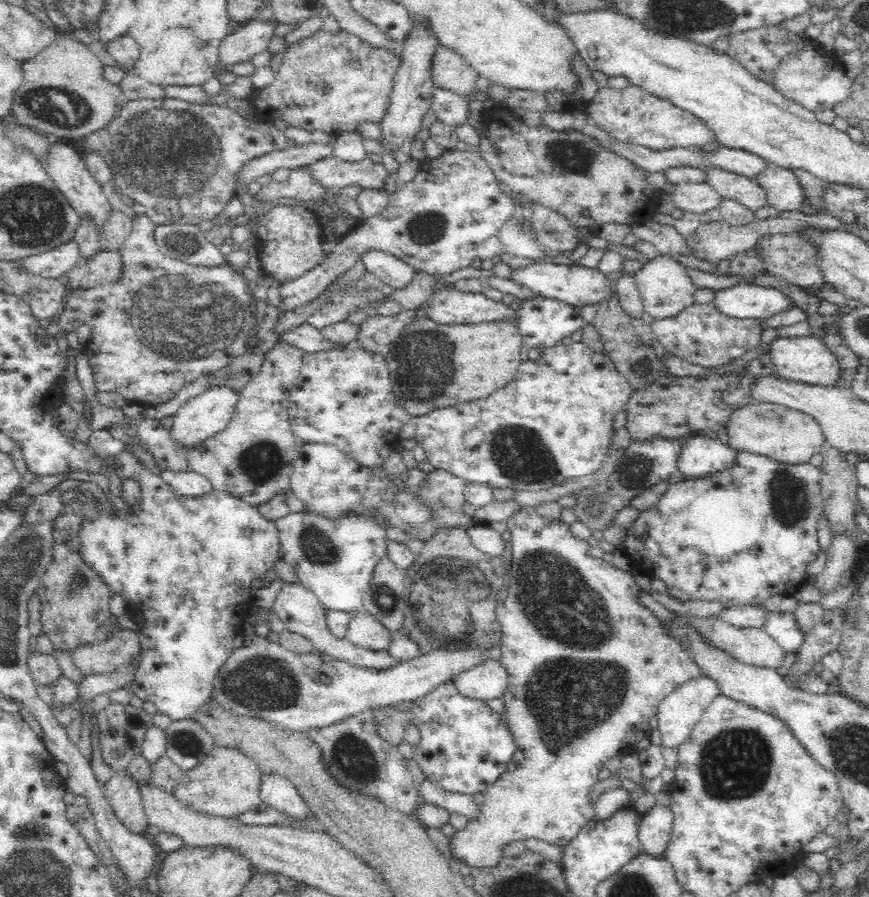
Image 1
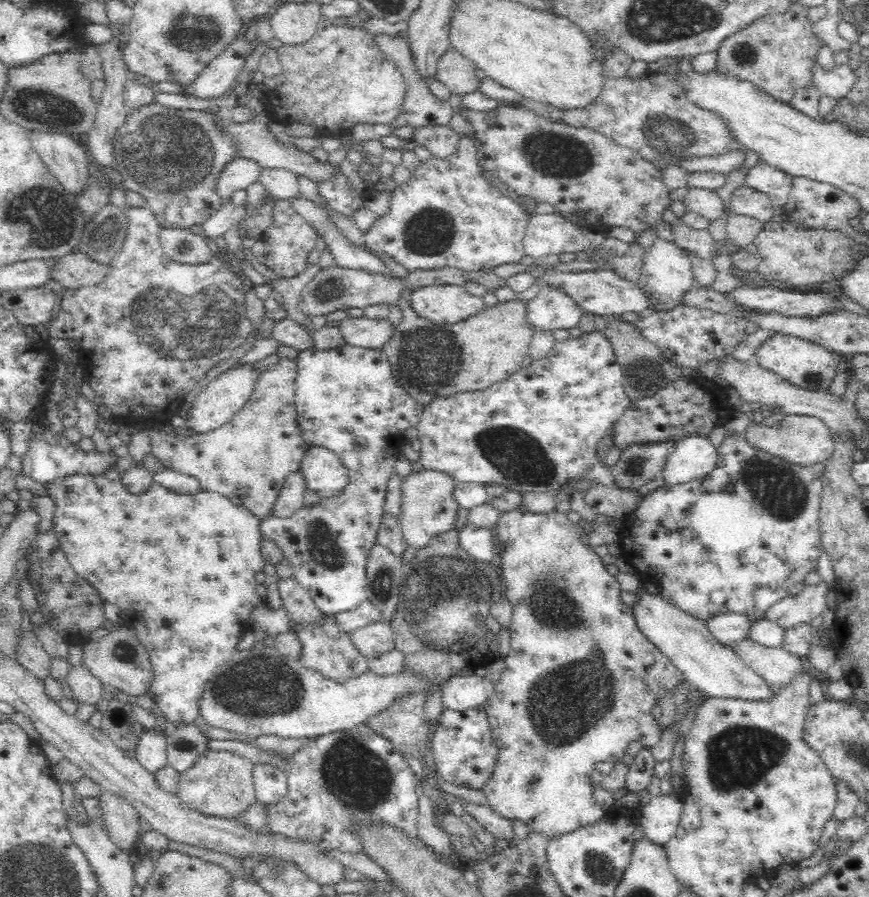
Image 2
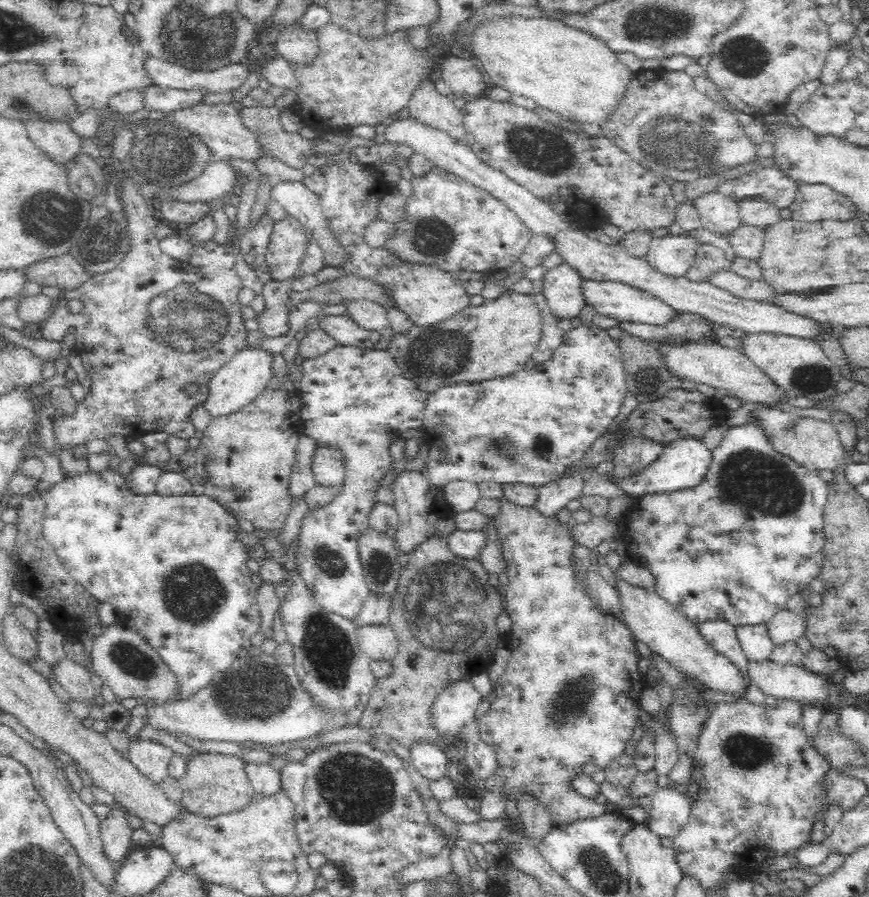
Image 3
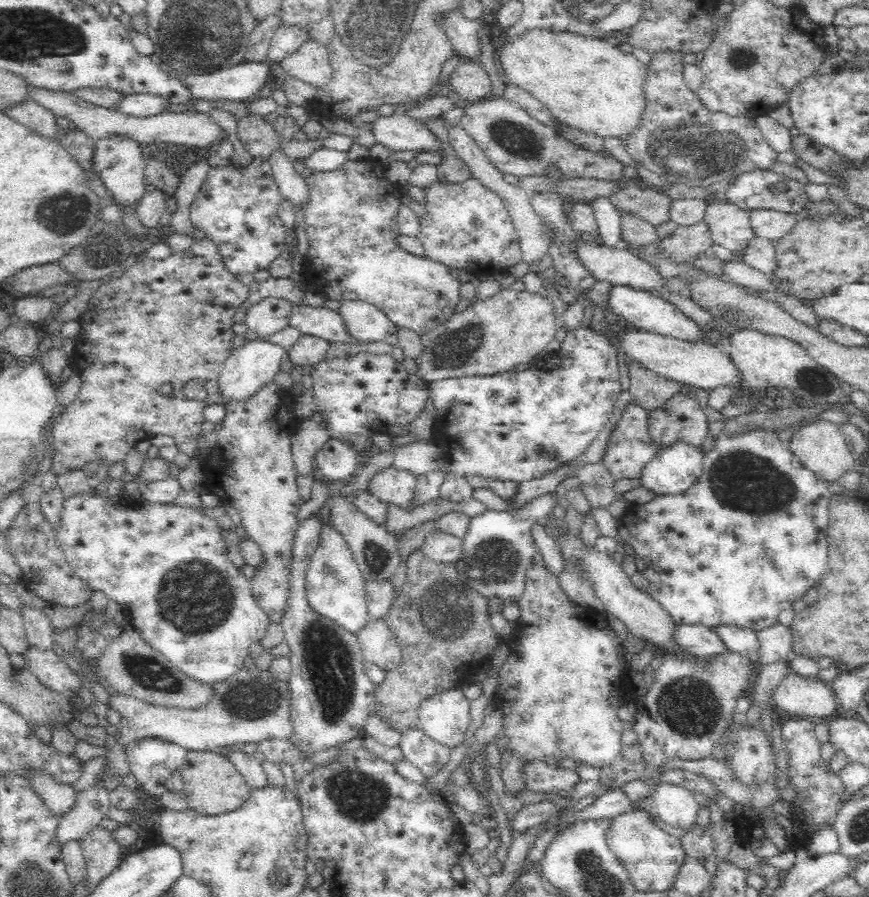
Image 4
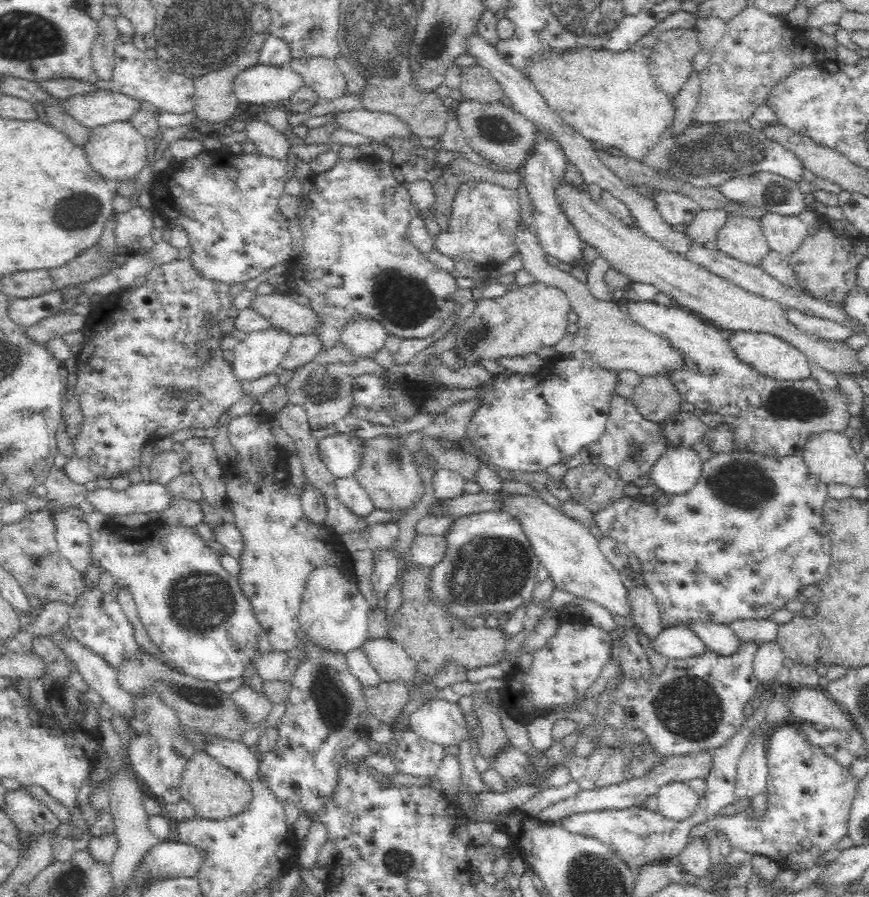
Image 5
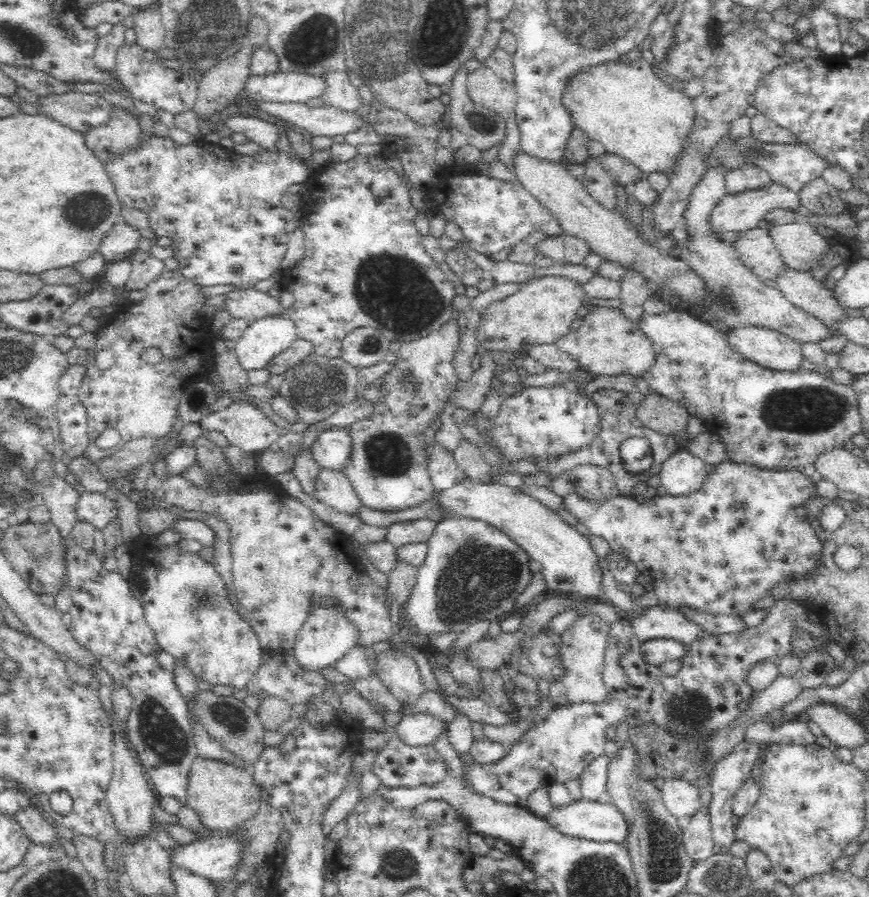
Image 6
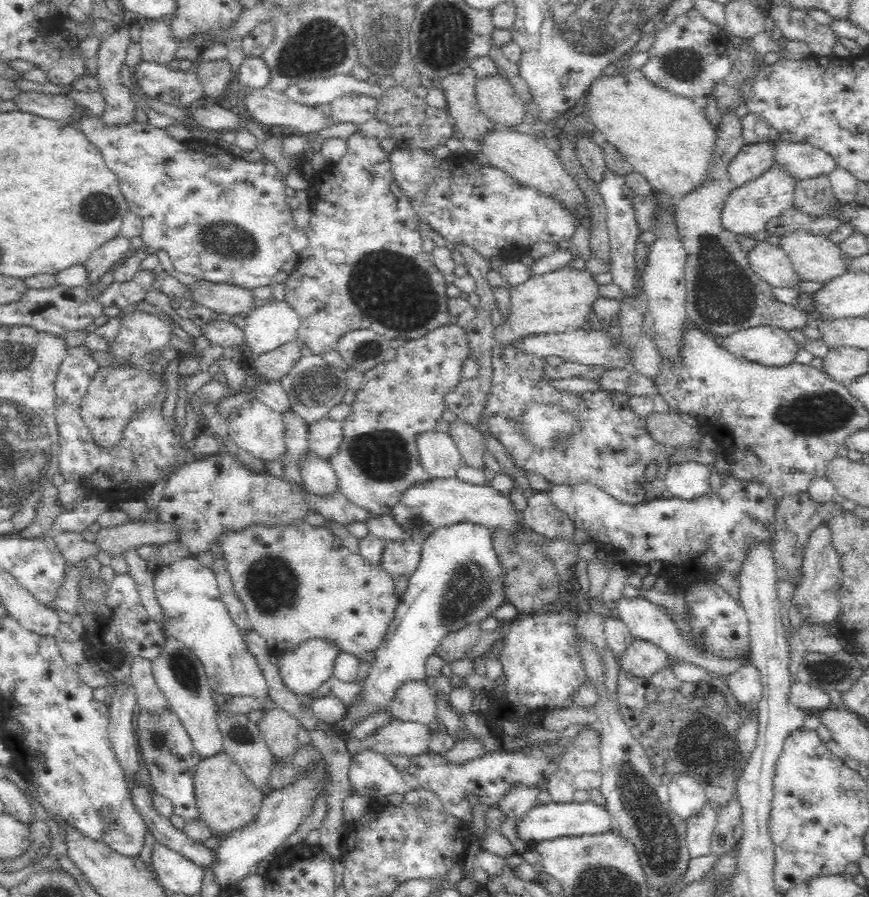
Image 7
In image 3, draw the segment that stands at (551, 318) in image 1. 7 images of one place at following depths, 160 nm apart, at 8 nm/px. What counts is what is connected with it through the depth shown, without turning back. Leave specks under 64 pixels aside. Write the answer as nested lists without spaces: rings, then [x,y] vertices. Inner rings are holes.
[[[563,262],[546,271],[543,279],[542,290],[550,314],[558,320],[576,318],[585,305],[579,286],[582,278],[576,270]]]

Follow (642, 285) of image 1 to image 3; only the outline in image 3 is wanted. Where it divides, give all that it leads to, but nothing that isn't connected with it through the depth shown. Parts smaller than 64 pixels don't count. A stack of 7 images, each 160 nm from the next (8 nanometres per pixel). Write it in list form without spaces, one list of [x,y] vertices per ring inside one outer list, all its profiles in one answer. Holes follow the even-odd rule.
[[[683,234],[654,237],[649,244],[645,259],[650,268],[670,278],[689,277],[695,259],[697,240]]]

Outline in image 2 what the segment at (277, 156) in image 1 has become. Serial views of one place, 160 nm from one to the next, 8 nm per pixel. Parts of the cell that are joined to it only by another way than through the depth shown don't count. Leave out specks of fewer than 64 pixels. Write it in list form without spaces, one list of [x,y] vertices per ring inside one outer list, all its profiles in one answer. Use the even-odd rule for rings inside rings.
[[[241,157],[230,162],[230,165],[226,165],[218,178],[218,194],[223,199],[228,199],[237,190],[246,189],[250,184],[258,181],[262,170],[264,166],[250,158]]]

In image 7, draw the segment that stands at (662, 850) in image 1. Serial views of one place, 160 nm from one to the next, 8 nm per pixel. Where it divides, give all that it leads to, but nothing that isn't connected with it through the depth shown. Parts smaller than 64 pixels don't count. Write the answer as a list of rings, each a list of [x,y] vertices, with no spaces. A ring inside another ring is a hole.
[[[675,774],[667,784],[669,806],[680,818],[688,818],[702,808],[707,800],[703,785],[694,777]]]

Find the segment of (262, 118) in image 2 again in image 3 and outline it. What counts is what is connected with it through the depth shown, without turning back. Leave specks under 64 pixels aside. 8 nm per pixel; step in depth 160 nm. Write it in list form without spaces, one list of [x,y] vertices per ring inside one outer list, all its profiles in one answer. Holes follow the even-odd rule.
[[[226,101],[212,105],[198,103],[194,107],[172,111],[172,114],[166,117],[174,121],[174,127],[180,125],[180,127],[186,127],[186,129],[194,131],[196,135],[200,135],[202,141],[208,143],[208,147],[212,147],[214,158],[217,160],[238,159],[256,163],[263,159],[272,158],[267,156],[267,152],[264,151],[264,147],[258,139],[258,133],[243,125],[232,103]]]

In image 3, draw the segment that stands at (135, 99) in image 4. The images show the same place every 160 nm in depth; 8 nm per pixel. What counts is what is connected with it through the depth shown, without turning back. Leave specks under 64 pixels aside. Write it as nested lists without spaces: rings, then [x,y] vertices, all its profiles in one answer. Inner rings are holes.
[[[150,85],[144,88],[144,107],[162,109],[166,112],[194,107],[210,94],[208,87],[191,89],[164,88]]]

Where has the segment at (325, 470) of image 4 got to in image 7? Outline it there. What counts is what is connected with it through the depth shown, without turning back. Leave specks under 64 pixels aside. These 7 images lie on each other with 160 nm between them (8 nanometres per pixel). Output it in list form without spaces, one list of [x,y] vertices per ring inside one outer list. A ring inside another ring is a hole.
[[[326,416],[323,420],[309,426],[307,440],[314,456],[329,460],[340,450],[340,442],[343,440],[342,422],[332,421]]]

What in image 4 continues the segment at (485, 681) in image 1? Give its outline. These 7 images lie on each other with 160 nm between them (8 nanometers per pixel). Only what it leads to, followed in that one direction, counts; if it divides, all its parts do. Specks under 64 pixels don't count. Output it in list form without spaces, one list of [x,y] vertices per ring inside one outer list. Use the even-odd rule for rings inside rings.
[[[452,687],[446,692],[439,692],[422,702],[418,710],[421,728],[434,742],[439,742],[448,748],[462,745],[466,738],[466,730],[470,726],[470,700],[464,696],[463,687]]]

